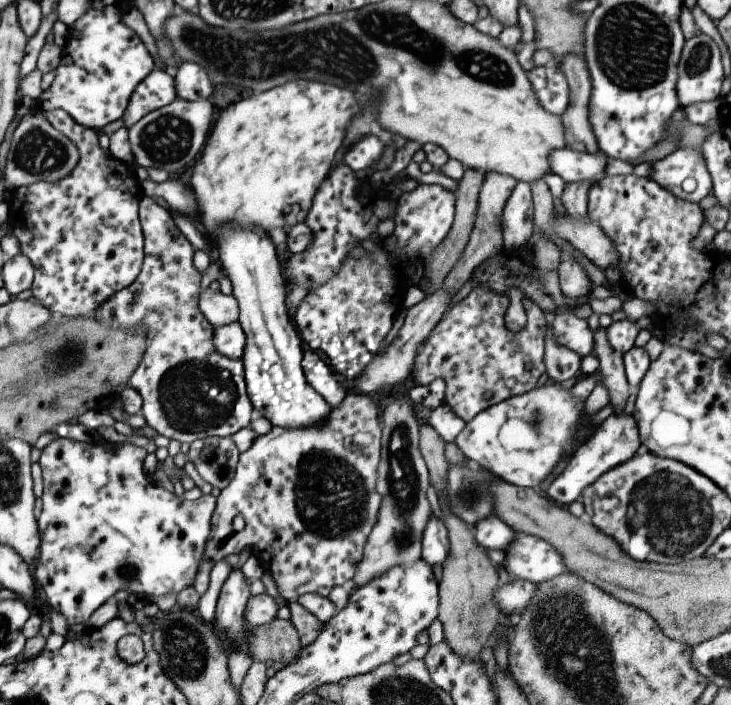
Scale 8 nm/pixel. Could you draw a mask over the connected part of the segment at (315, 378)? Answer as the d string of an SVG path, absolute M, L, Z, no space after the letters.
M309 349L303 351L300 363L307 384L323 397L330 408L339 406L340 400L347 392L341 386L341 378L324 357Z

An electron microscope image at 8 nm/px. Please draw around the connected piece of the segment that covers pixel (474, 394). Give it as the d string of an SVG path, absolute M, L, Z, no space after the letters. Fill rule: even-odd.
M473 282L467 296L443 313L429 336L415 350L412 364L415 380L425 386L431 380L441 378L446 384L442 402L465 423L489 406L511 396L527 394L535 388L539 376L545 373L543 338L547 322L544 312L523 297L521 306L526 316L525 326L519 332L509 332L503 320L508 306L509 298L505 293L495 294ZM485 392L490 394L488 399L483 399Z

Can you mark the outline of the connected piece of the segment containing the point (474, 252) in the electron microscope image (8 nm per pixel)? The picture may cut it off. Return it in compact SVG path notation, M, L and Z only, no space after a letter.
M493 170L483 173L483 182L481 182L477 198L477 210L475 212L473 228L471 228L467 244L461 256L447 273L447 278L445 278L445 284L449 288L457 290L459 286L463 286L463 283L472 277L473 269L478 264L481 264L487 258L496 258L496 255L503 249L500 218L505 201L509 198L515 183L516 180L514 178L505 174L499 174L499 172L493 172Z

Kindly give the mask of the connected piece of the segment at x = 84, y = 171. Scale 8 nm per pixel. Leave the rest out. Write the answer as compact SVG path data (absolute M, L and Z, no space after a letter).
M61 108L51 112L40 110L40 113L55 130L73 142L79 160L71 173L57 182L41 181L11 189L9 196L4 199L8 204L5 223L18 240L19 253L27 256L33 265L31 298L61 317L91 317L103 300L129 286L141 270L144 244L138 218L138 201L142 190L132 165L101 150L97 144L98 132L73 122L73 118Z

